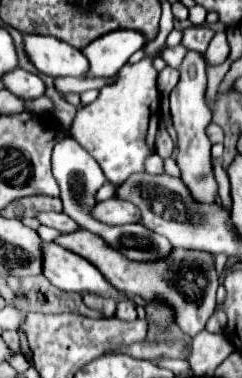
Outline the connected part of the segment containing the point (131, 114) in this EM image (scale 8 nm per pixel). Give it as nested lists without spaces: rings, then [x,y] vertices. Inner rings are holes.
[[[143,58],[139,64],[125,64],[117,72],[117,80],[99,90],[99,96],[89,106],[81,108],[67,130],[101,166],[105,178],[111,184],[125,182],[135,172],[145,172],[143,162],[155,152],[155,134],[159,124],[159,90],[157,72],[151,66],[151,58]]]

